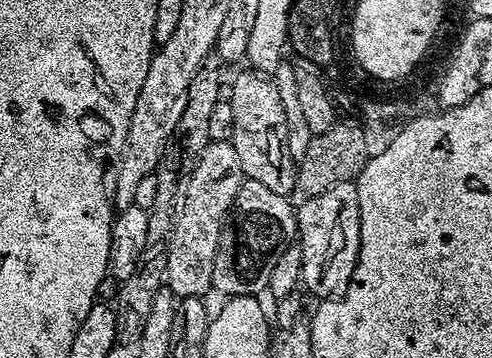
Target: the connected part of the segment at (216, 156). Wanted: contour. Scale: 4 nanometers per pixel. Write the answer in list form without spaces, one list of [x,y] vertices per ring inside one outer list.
[[[210,142],[207,148],[203,148],[184,188],[167,247],[167,268],[163,282],[178,299],[196,298],[212,287],[219,236],[229,211],[233,209],[233,201],[242,181],[239,155],[232,142]]]

